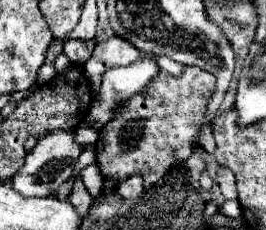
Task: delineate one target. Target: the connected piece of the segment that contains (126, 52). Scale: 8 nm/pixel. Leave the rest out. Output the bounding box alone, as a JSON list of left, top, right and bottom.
[83,37,141,89]

